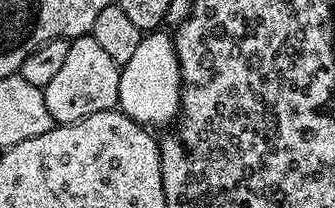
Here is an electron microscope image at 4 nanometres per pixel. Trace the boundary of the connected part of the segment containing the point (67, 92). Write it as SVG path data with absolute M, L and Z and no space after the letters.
M91 35L70 41L64 64L43 89L45 106L49 106L49 114L56 124L72 124L81 118L89 118L89 114L112 111L119 102L119 69L120 65L115 64L101 46L97 46Z

